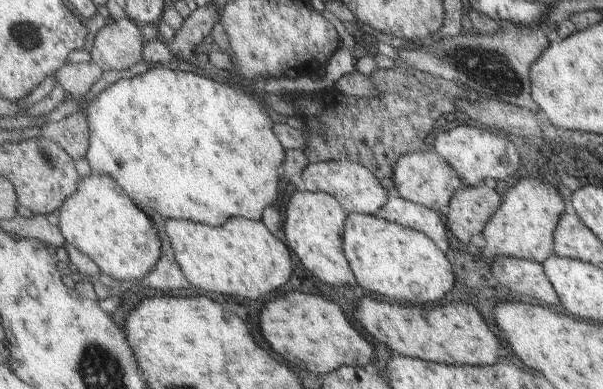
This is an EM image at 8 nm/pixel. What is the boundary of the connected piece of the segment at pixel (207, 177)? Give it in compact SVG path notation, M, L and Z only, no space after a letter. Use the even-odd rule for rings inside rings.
M152 67L141 75L132 78L123 78L104 89L96 98L92 100L88 107L88 128L90 139L88 142L85 159L92 173L102 172L102 174L114 177L124 188L126 194L133 198L143 210L154 210L167 219L196 220L202 224L210 224L211 227L222 226L234 216L246 216L253 221L262 221L262 214L266 206L274 204L280 196L280 177L282 170L280 166L284 164L284 145L274 132L274 120L266 112L264 102L254 100L253 96L247 93L246 89L220 84L214 78L206 78L196 72L184 72L184 70L163 69L162 67Z

